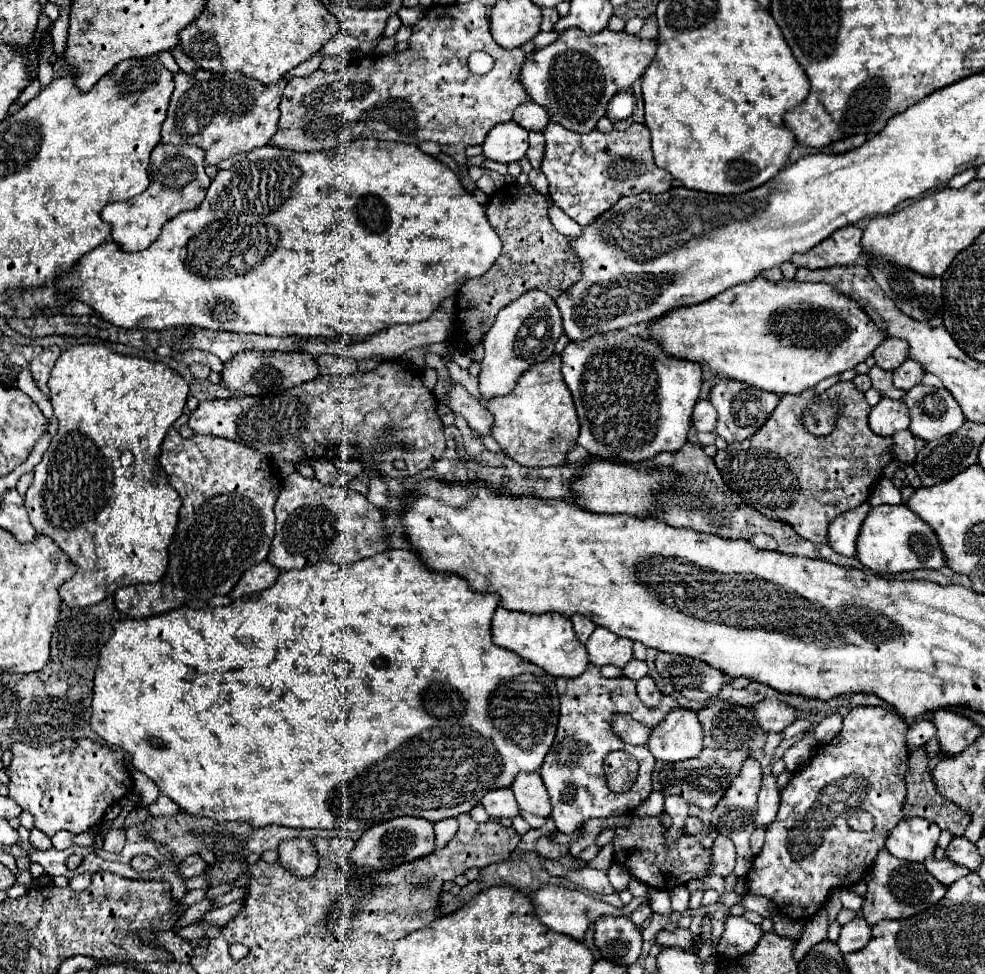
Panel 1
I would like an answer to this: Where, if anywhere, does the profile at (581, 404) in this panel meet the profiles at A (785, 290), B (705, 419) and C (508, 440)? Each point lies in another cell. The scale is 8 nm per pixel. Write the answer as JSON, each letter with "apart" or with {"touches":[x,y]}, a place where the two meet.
{"A":{"touches":[673,355]},"B":{"touches":[692,412]},"C":{"touches":[572,398]}}

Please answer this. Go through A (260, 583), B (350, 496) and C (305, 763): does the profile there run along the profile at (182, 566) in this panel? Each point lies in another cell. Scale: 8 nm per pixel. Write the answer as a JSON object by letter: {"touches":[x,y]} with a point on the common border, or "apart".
{"A":{"touches":[244,573]},"B":{"touches":[275,518]},"C":{"touches":[154,614]}}

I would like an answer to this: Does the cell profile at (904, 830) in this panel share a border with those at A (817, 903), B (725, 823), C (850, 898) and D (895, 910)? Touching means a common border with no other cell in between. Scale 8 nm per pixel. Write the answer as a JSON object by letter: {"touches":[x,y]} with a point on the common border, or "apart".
{"A":{"touches":[896,824]},"B":"apart","C":"apart","D":{"touches":[900,858]}}

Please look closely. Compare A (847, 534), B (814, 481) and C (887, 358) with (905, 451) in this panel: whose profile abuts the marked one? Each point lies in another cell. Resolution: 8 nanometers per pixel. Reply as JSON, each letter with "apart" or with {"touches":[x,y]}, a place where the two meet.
{"A":"apart","B":{"touches":[891,448]},"C":"apart"}

